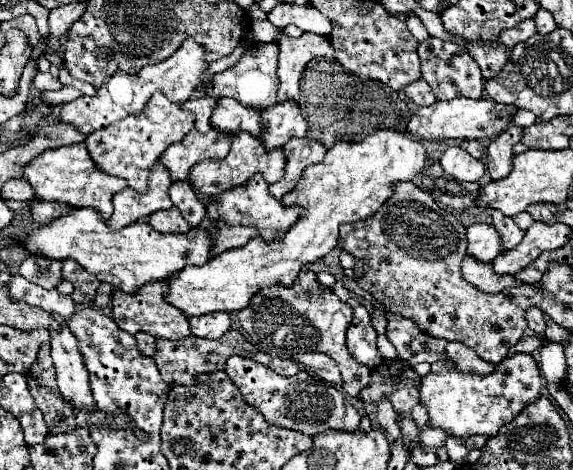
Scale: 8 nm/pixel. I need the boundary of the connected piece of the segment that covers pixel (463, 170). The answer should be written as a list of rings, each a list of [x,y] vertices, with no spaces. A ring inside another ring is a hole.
[[[447,147],[445,153],[439,159],[445,173],[459,181],[479,181],[485,173],[483,161],[473,159],[469,153],[465,153],[461,147]]]

